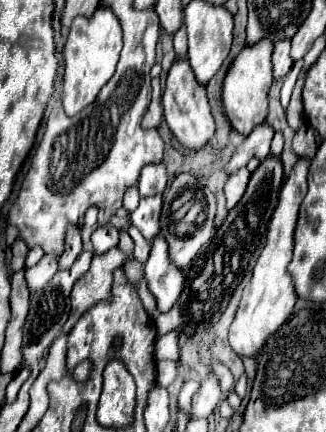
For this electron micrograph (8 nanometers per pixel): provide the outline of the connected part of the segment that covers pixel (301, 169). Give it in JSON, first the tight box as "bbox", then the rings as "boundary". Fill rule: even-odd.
{"bbox":[229,158,309,358],"boundary":[[[299,158],[291,176],[285,180],[285,184],[281,188],[279,204],[269,222],[267,244],[257,260],[249,286],[245,286],[245,290],[243,290],[239,312],[235,314],[235,320],[229,330],[229,344],[239,356],[255,358],[261,352],[267,338],[273,332],[277,332],[293,314],[297,294],[295,294],[291,276],[287,272],[287,264],[291,262],[291,254],[293,254],[293,232],[295,232],[295,224],[297,224],[297,212],[299,212],[301,200],[307,194],[307,170],[309,170],[309,160]]]}

